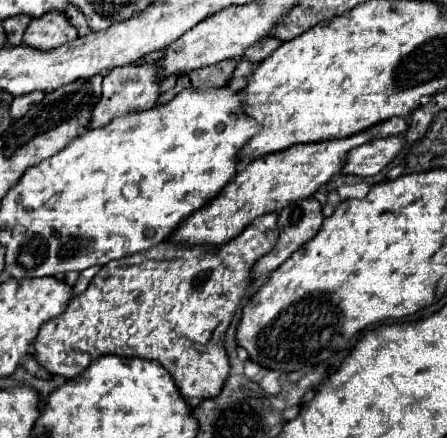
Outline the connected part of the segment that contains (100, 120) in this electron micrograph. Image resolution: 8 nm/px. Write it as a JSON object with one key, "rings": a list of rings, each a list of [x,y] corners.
{"rings":[[[155,63],[151,65],[123,65],[123,67],[115,67],[115,71],[111,71],[105,79],[103,79],[103,95],[99,99],[99,103],[95,105],[93,113],[91,113],[91,123],[89,129],[97,129],[103,127],[107,123],[111,123],[115,117],[125,115],[129,111],[143,111],[143,109],[151,109],[157,103],[159,97],[159,67]]]}

